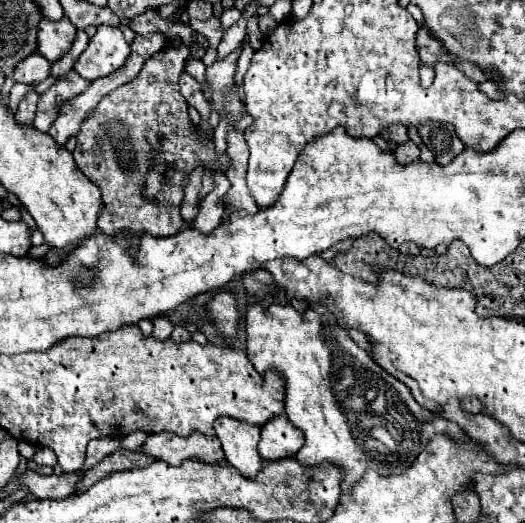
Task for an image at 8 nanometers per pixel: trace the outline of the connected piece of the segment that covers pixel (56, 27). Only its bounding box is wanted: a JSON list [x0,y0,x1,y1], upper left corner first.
[38,18,76,62]

